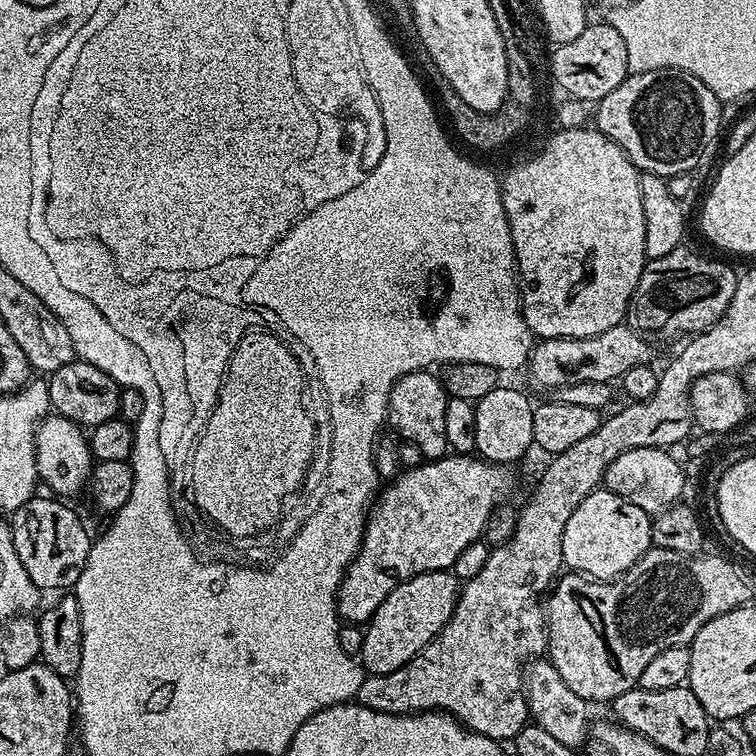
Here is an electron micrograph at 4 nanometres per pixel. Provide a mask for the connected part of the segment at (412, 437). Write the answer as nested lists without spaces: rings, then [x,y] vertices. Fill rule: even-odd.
[[[425,370],[422,372],[411,372],[402,378],[396,380],[395,386],[390,390],[390,398],[388,399],[388,419],[387,427],[393,428],[395,435],[401,441],[408,441],[418,446],[418,450],[422,450],[425,461],[438,460],[441,456],[449,451],[446,442],[446,402],[449,394],[444,388],[444,381],[439,375],[435,376],[435,371]]]

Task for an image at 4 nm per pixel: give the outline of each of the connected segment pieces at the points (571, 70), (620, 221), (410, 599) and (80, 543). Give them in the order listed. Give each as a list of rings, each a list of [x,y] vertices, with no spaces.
[[[607,22],[589,23],[588,28],[582,30],[578,38],[574,38],[574,42],[555,45],[551,50],[553,51],[552,76],[556,79],[557,86],[561,88],[559,91],[574,99],[599,102],[602,98],[606,98],[606,94],[610,94],[610,90],[617,88],[630,75],[626,58],[626,42],[622,42],[622,34],[618,34],[618,30],[614,30],[614,26]]]
[[[595,127],[563,128],[554,133],[544,144],[544,149],[537,156],[521,162],[517,168],[509,170],[502,176],[504,205],[510,222],[510,234],[516,251],[516,267],[520,273],[520,295],[522,311],[526,326],[533,337],[540,340],[553,340],[561,336],[577,340],[590,338],[594,334],[602,334],[602,330],[610,330],[618,326],[628,315],[628,304],[632,301],[634,290],[638,286],[641,274],[644,273],[646,257],[646,222],[642,218],[642,194],[638,194],[640,172],[630,162],[630,158],[620,149],[609,136],[604,136]]]
[[[451,571],[427,572],[418,574],[402,582],[374,610],[364,628],[364,641],[358,657],[368,674],[390,674],[420,651],[446,626],[450,614],[454,614],[456,599],[460,597],[462,584]]]
[[[37,494],[30,502],[18,506],[18,510],[10,516],[14,548],[23,566],[26,566],[31,581],[41,590],[71,589],[78,582],[92,549],[93,537],[88,536],[87,526],[80,521],[74,509],[64,504],[67,503],[63,499]]]

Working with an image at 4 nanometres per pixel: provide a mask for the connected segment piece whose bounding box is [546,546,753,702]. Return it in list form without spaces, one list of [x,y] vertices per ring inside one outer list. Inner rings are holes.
[[[653,546],[649,548],[646,554],[642,554],[642,558],[638,558],[638,562],[634,562],[634,566],[630,566],[630,570],[626,570],[614,580],[593,580],[573,571],[561,575],[546,596],[546,623],[548,625],[548,650],[546,656],[554,668],[558,670],[562,680],[566,682],[568,687],[587,702],[594,702],[594,700],[614,701],[622,694],[626,694],[626,690],[639,685],[642,670],[646,670],[646,666],[655,656],[662,654],[662,650],[670,650],[670,646],[691,645],[692,639],[698,634],[698,630],[702,630],[702,626],[706,626],[706,622],[710,622],[710,618],[714,618],[718,614],[726,614],[730,610],[740,608],[742,605],[749,603],[753,596],[751,590],[748,589],[747,582],[744,581],[743,574],[730,561],[723,560],[720,556],[708,555],[687,556],[686,554],[678,554],[678,550],[666,550],[665,548]]]

